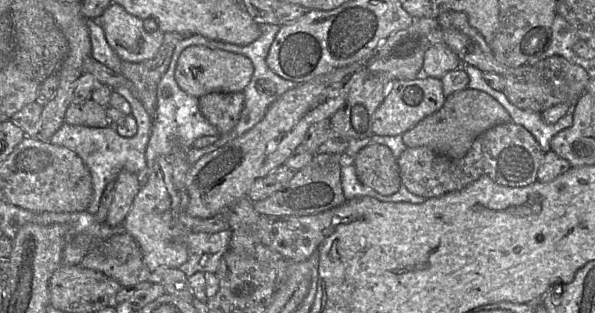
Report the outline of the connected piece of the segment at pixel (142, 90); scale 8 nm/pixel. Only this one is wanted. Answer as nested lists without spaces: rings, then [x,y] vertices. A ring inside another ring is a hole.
[[[165,33],[163,43],[154,58],[138,63],[121,61],[121,74],[131,81],[137,99],[152,119],[157,107],[157,88],[169,66],[173,50],[180,40],[189,36],[192,35]]]

